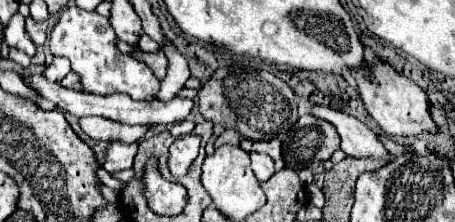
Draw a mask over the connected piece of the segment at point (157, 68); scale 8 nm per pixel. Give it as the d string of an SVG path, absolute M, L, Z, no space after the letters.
M156 51L156 53L140 53L140 55L136 55L136 59L148 63L148 67L158 75L160 81L165 77L168 59L166 59L164 51Z

